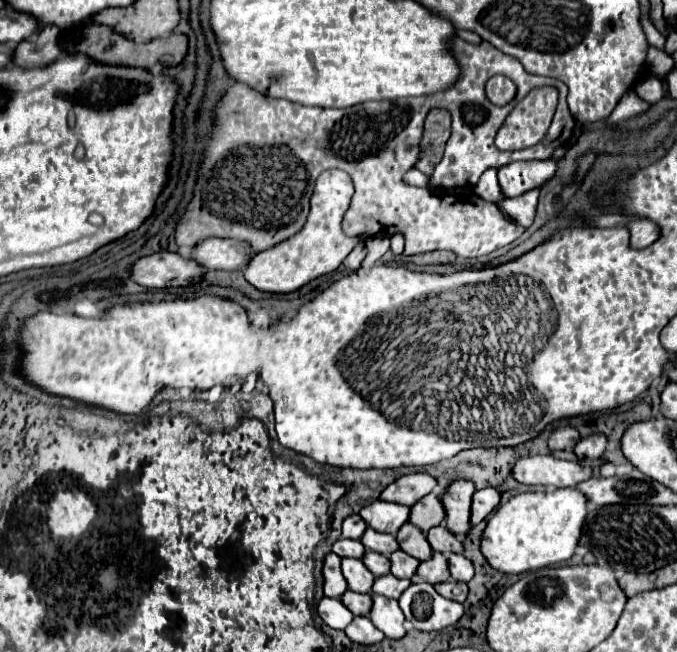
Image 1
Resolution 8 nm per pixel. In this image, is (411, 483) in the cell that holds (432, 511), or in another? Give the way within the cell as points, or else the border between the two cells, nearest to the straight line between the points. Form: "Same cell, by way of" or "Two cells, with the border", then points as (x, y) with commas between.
Two cells, with the border (410, 507), (414, 506), (414, 504), (416, 504), (418, 500), (424, 499), (424, 496), (431, 494), (433, 491), (436, 491)

